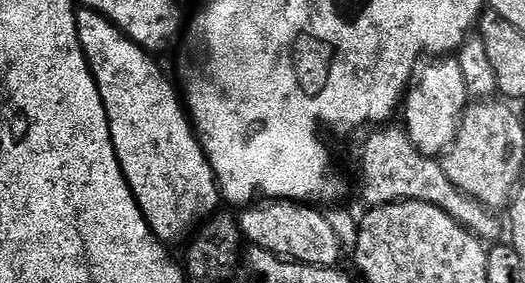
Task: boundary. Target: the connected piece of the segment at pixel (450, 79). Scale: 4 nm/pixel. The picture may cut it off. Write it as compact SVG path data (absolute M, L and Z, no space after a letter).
M440 56L435 60L425 61L419 67L402 103L402 126L408 131L414 148L418 148L418 152L422 152L428 158L436 158L447 152L456 139L460 118L469 101L459 57Z

